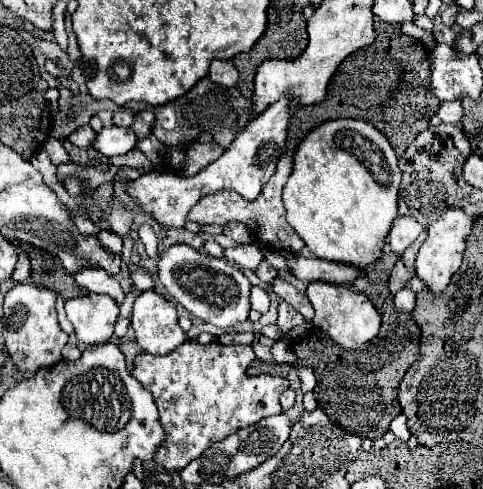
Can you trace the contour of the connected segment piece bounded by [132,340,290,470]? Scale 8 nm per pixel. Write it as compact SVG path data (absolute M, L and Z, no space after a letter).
M186 340L164 356L142 352L134 358L134 378L152 392L162 428L168 434L156 454L160 466L166 470L182 470L212 442L224 440L244 426L282 412L278 396L288 390L288 378L272 374L248 376L244 370L255 358L250 346L224 346L220 342L198 344L196 340Z

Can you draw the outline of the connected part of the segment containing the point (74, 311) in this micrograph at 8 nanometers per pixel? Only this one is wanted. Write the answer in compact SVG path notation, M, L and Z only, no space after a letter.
M86 294L66 300L66 316L74 324L78 340L86 346L108 342L118 314L118 304L108 294Z

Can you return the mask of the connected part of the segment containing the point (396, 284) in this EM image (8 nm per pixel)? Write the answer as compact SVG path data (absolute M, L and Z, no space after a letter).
M422 232L420 238L418 238L418 240L400 256L400 260L396 262L396 266L394 266L392 274L390 274L390 282L388 282L392 294L396 294L398 290L402 290L402 288L408 284L408 280L410 280L412 276L416 276L414 260L416 260L416 254L418 254L418 250L420 250L424 238L426 238L426 232Z

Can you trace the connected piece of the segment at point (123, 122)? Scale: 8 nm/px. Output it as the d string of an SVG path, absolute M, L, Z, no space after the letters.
M118 110L118 112L112 116L112 124L114 124L114 126L130 128L130 126L132 126L132 120L134 120L134 114L128 112L128 110Z

